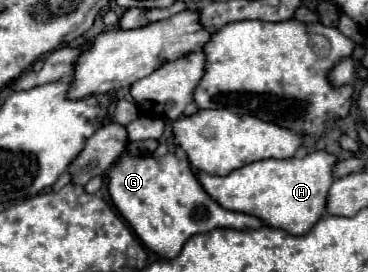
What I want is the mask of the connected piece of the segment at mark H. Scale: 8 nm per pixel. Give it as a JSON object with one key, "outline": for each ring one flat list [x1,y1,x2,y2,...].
{"outline":[[314,152,304,158,288,160,258,160,232,170,226,176,212,176,206,172,196,172,202,188,216,200,222,208,258,216,264,224,272,228,282,228,290,234,306,234,322,216,326,206,326,194,334,182,332,166,336,156,328,152]]}

